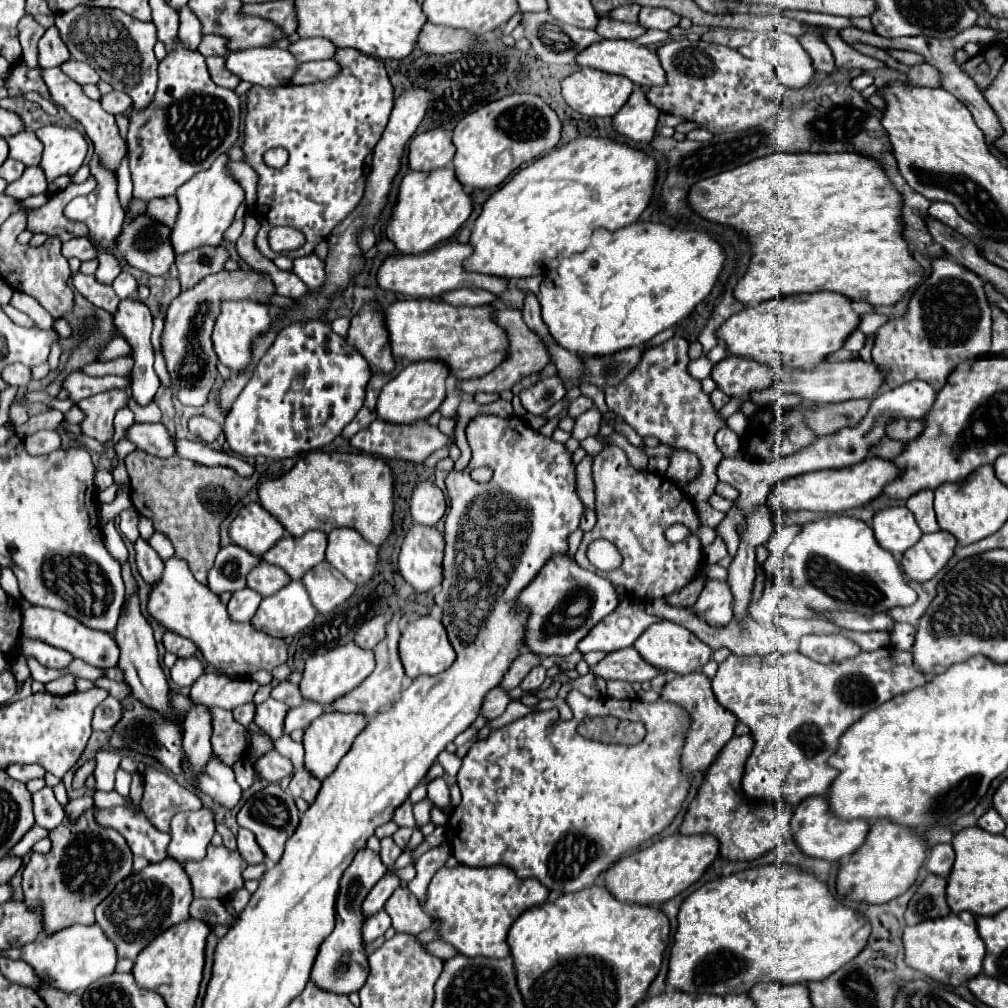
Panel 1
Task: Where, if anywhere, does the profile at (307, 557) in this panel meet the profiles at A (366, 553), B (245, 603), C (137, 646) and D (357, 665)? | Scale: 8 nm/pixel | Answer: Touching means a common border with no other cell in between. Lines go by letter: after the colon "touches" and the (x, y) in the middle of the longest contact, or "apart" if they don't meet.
A: touches (326, 546)
B: apart
C: apart
D: apart

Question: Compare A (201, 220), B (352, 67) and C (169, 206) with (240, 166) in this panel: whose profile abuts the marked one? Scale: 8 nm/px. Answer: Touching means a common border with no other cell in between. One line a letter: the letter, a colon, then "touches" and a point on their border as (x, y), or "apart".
A: touches (235, 178)
B: touches (256, 172)
C: apart

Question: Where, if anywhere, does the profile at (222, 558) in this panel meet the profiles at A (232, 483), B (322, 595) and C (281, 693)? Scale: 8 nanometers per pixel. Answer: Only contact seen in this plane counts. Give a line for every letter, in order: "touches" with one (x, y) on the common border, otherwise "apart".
A: touches (212, 565)
B: apart
C: apart

